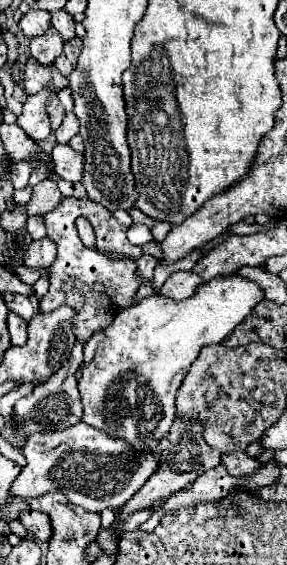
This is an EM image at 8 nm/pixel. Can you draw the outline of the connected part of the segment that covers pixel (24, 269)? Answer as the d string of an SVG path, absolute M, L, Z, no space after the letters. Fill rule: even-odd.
M19 265L17 267L17 277L21 279L21 281L25 281L25 283L31 283L31 285L35 285L41 277L49 277L49 267L47 269L33 269L33 267L27 267L27 265Z

